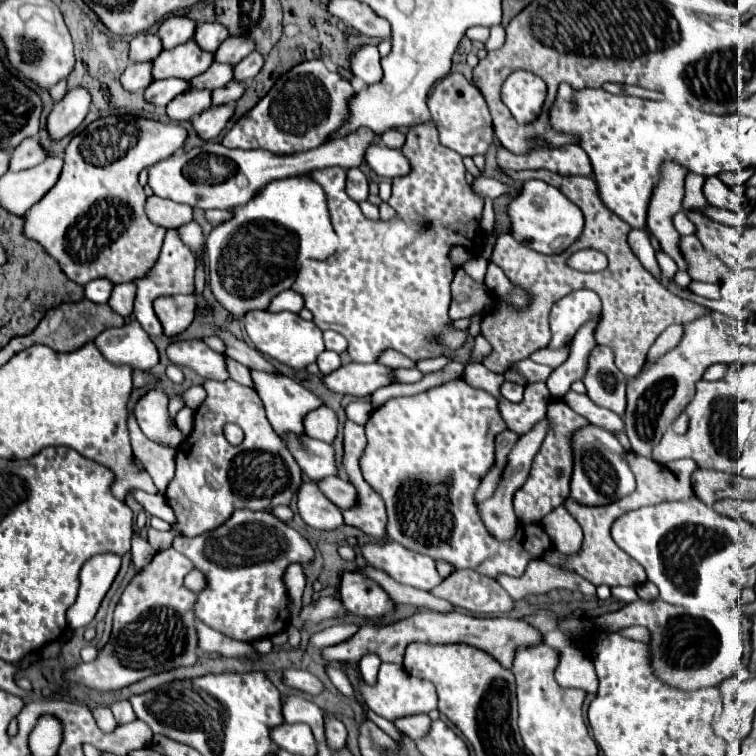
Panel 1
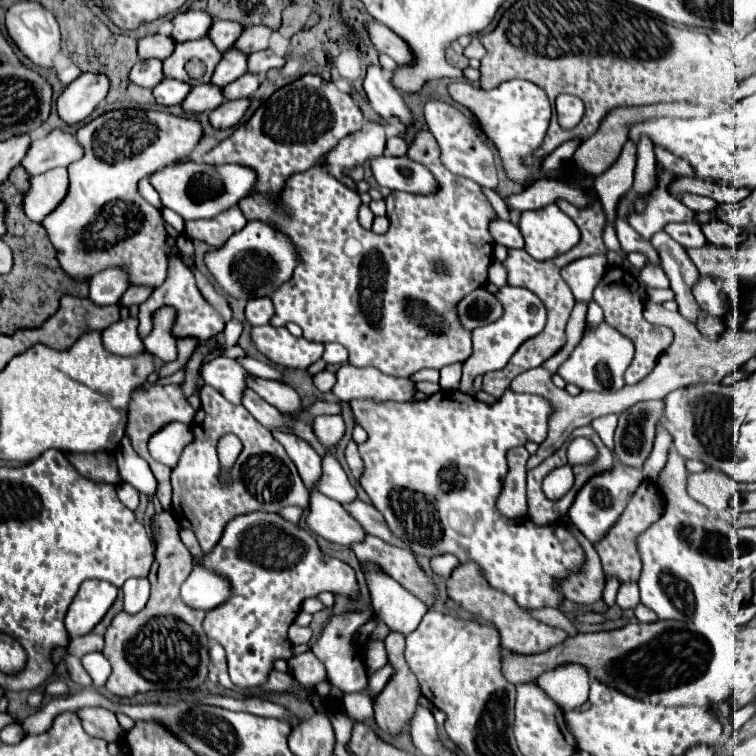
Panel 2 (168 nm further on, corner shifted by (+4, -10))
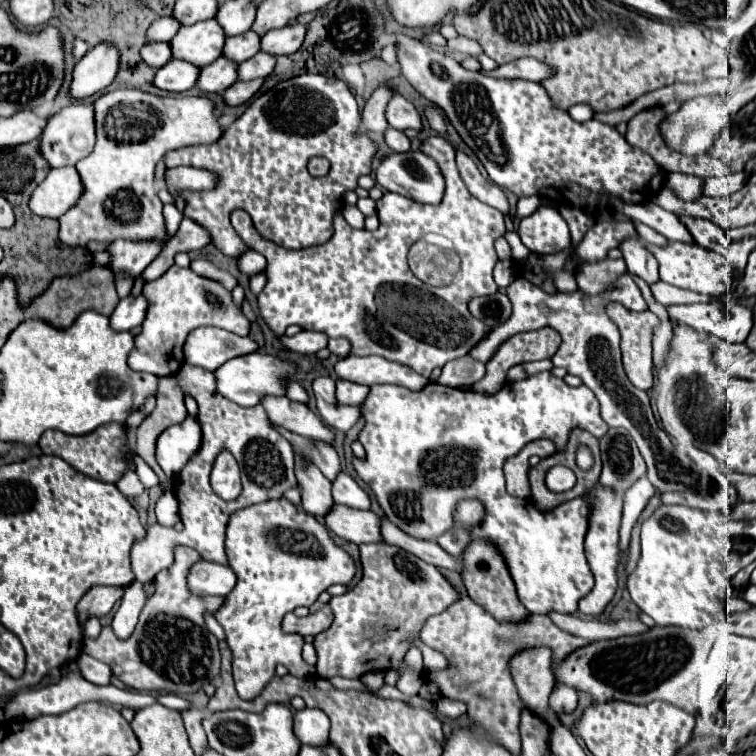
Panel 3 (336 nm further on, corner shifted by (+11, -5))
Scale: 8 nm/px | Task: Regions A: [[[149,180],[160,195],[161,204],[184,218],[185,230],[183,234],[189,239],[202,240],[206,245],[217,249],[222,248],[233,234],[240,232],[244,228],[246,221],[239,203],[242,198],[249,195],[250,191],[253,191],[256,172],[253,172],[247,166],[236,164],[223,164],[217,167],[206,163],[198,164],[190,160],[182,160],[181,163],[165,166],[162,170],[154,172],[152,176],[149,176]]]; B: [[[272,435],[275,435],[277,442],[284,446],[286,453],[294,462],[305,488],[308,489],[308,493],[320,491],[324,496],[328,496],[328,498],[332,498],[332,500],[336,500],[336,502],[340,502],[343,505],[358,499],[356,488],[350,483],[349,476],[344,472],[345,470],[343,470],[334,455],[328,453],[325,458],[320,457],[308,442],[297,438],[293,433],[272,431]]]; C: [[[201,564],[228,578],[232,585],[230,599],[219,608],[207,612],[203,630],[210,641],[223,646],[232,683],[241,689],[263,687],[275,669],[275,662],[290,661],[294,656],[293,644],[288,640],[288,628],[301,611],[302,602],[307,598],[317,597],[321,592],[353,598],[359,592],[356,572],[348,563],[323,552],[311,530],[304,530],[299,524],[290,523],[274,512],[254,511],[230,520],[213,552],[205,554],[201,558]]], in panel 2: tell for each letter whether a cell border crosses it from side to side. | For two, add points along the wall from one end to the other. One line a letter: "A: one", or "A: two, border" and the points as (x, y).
A: two, border (238, 204), (228, 206), (222, 212), (211, 217), (185, 221)
B: two, border (322, 458), (322, 474), (316, 486), (317, 490)
C: one

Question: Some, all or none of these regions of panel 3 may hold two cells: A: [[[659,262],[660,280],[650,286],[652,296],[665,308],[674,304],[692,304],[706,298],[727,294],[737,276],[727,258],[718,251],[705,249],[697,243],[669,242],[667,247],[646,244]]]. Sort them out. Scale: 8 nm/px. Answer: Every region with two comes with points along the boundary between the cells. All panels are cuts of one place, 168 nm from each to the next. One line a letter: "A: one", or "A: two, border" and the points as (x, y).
A: two, border (660, 280), (662, 279), (668, 284), (679, 288), (699, 292), (705, 298)

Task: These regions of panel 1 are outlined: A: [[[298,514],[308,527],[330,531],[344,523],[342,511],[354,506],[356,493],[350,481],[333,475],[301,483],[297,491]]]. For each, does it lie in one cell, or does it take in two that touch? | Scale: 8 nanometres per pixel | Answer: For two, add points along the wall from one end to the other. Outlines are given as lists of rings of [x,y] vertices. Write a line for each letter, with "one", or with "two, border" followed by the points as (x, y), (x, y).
A: two, border (315, 481), (315, 485), (341, 511)

